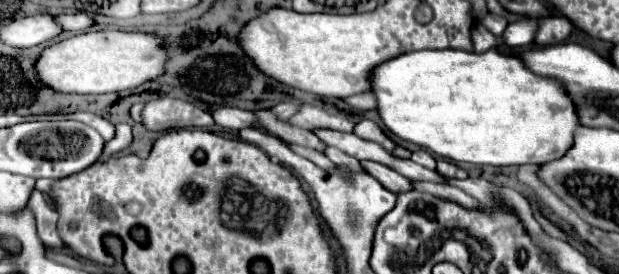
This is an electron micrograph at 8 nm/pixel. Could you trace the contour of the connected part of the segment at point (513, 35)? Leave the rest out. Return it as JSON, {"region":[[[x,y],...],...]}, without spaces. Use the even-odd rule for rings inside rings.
{"region":[[[530,17],[526,21],[518,21],[518,23],[510,23],[504,31],[504,43],[506,47],[510,49],[516,49],[516,47],[526,47],[526,45],[532,45],[534,41],[534,33],[536,33],[536,17]]]}

